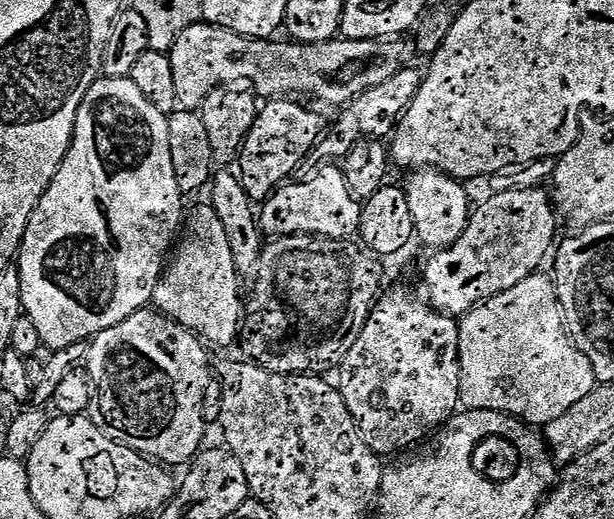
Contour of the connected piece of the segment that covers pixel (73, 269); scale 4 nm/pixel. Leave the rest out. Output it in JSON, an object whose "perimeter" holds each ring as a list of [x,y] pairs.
{"perimeter":[[[100,76],[99,80],[93,82],[86,91],[85,99],[77,111],[69,151],[53,183],[49,185],[41,203],[37,205],[29,219],[29,227],[23,236],[23,245],[19,249],[17,258],[23,312],[37,327],[42,344],[51,351],[90,342],[101,331],[109,331],[109,327],[117,327],[117,323],[125,323],[125,319],[129,319],[137,311],[148,308],[152,304],[154,288],[162,278],[169,261],[169,254],[180,236],[181,226],[185,221],[185,208],[183,209],[185,197],[177,183],[177,175],[173,171],[173,155],[169,147],[168,114],[157,111],[157,107],[153,107],[153,103],[149,103],[149,99],[141,95],[137,83],[133,83],[130,77]]]}

